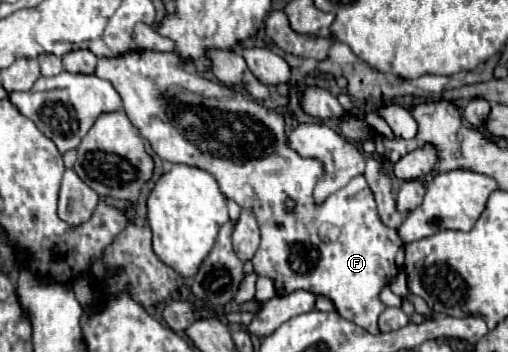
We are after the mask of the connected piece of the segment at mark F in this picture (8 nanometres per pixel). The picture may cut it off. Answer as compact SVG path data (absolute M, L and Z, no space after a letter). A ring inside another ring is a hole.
M131 50L121 56L101 58L97 62L95 74L115 84L115 90L123 98L123 110L159 158L173 164L189 164L211 172L217 178L221 192L229 200L253 212L259 222L261 244L251 262L255 266L255 274L267 276L275 282L277 294L291 294L295 290L309 290L313 294L321 294L335 304L335 310L345 320L359 324L371 334L379 332L377 318L385 310L385 304L379 300L379 292L399 274L402 261L397 254L401 250L404 252L405 243L395 228L389 228L381 222L373 192L363 176L355 176L345 188L327 196L325 202L313 204L313 188L323 178L325 168L321 160L301 158L293 148L289 148L285 134L285 118L273 110L267 110L263 104L245 98L241 92L235 92L221 84L213 84L209 88L231 92L229 98L205 98L189 90L193 86L195 90L205 90L205 82L209 80L199 78L189 68L183 68L181 60L171 52L165 54L153 50ZM287 200L295 202L293 210L287 210Z

